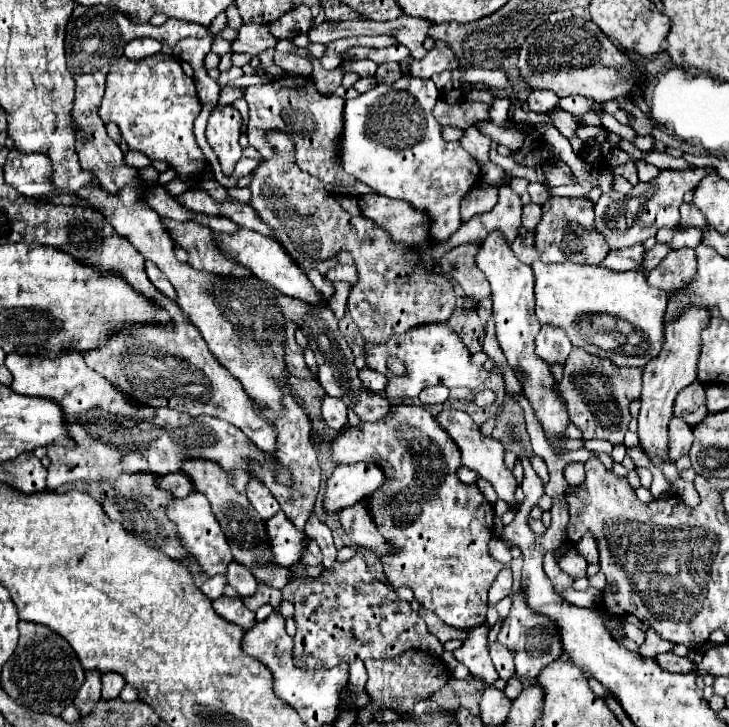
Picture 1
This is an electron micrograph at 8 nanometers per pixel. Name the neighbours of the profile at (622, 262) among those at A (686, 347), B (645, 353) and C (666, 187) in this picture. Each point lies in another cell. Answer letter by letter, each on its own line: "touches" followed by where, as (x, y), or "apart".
A: apart
B: touches (617, 271)
C: touches (626, 246)

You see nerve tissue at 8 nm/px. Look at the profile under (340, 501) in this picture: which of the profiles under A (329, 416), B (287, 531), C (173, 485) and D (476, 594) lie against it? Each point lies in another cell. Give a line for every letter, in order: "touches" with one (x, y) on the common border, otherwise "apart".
A: apart
B: apart
C: apart
D: touches (376, 466)

